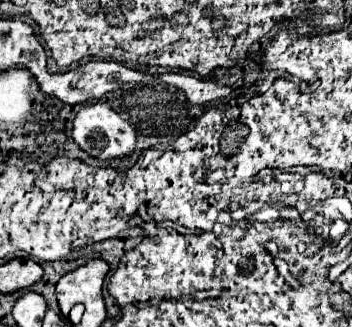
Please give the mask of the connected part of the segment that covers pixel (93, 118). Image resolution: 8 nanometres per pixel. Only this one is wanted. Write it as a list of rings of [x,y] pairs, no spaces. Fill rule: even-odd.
[[[93,103],[93,105],[85,105],[77,113],[77,117],[73,121],[73,139],[91,157],[107,161],[107,159],[125,159],[125,157],[129,157],[135,151],[137,133],[135,133],[131,123],[125,123],[109,107],[109,103]]]

